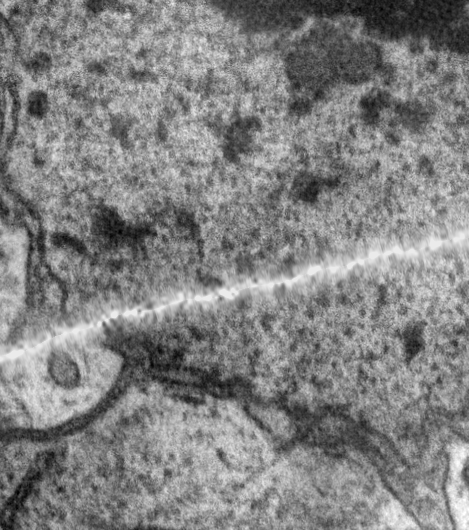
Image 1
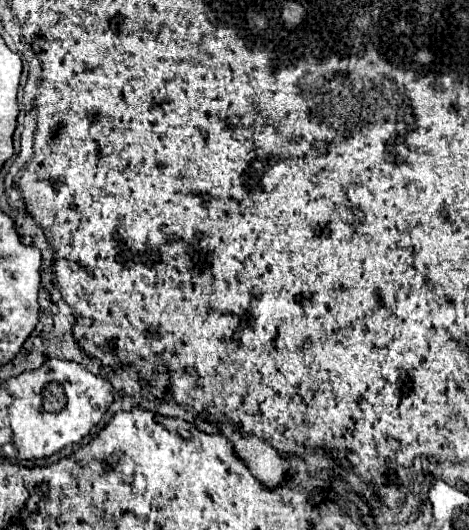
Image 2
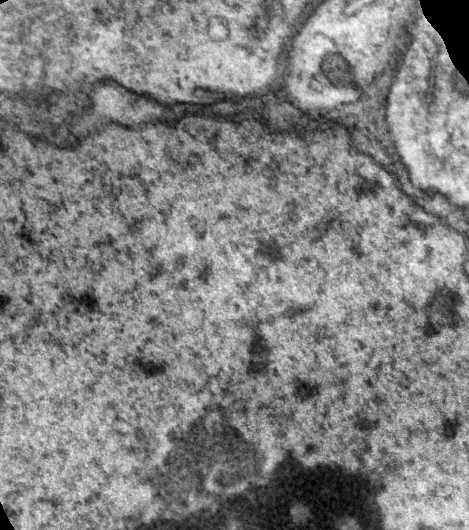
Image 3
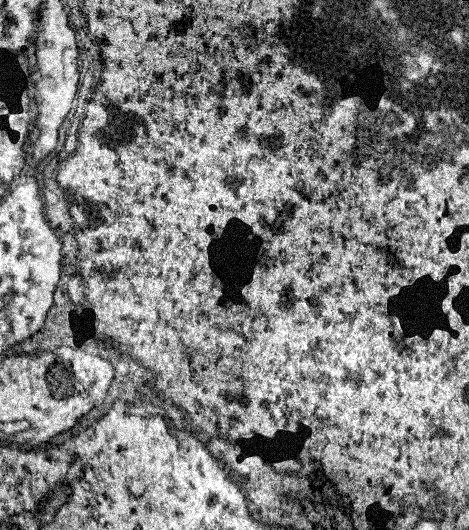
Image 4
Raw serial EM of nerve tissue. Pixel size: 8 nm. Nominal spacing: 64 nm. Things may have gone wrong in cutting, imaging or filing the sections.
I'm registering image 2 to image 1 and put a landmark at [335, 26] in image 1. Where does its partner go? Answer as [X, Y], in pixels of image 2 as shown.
[358, 65]

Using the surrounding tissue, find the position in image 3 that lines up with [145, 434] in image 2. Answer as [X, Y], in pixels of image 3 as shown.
[236, 74]

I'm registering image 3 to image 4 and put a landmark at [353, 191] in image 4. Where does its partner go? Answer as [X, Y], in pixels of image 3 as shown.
[214, 398]

